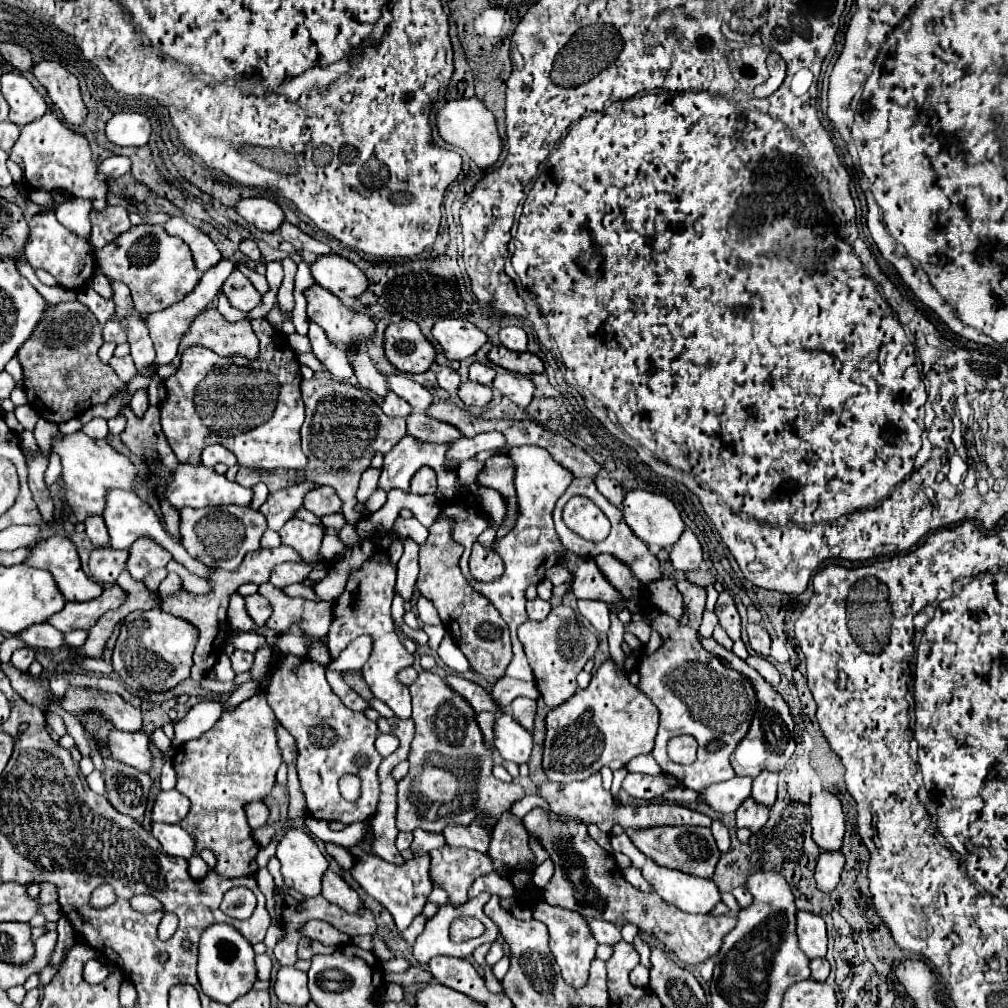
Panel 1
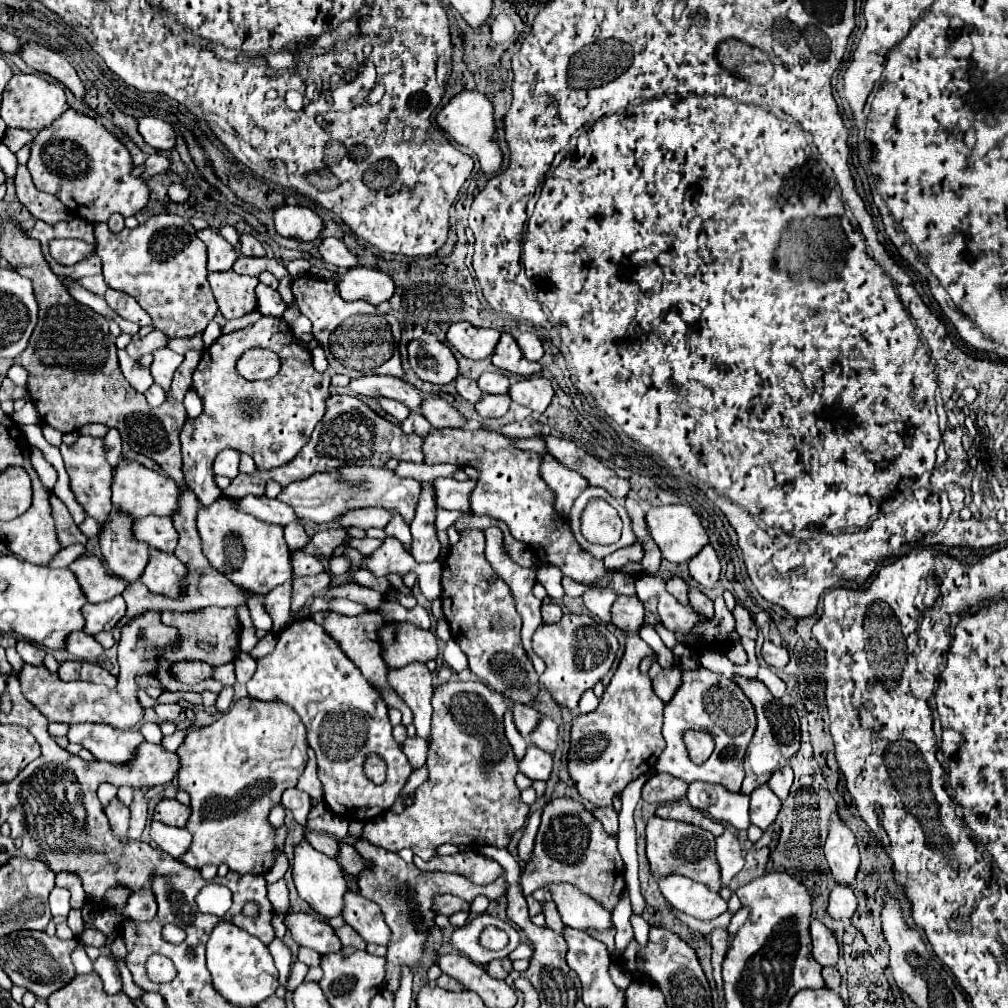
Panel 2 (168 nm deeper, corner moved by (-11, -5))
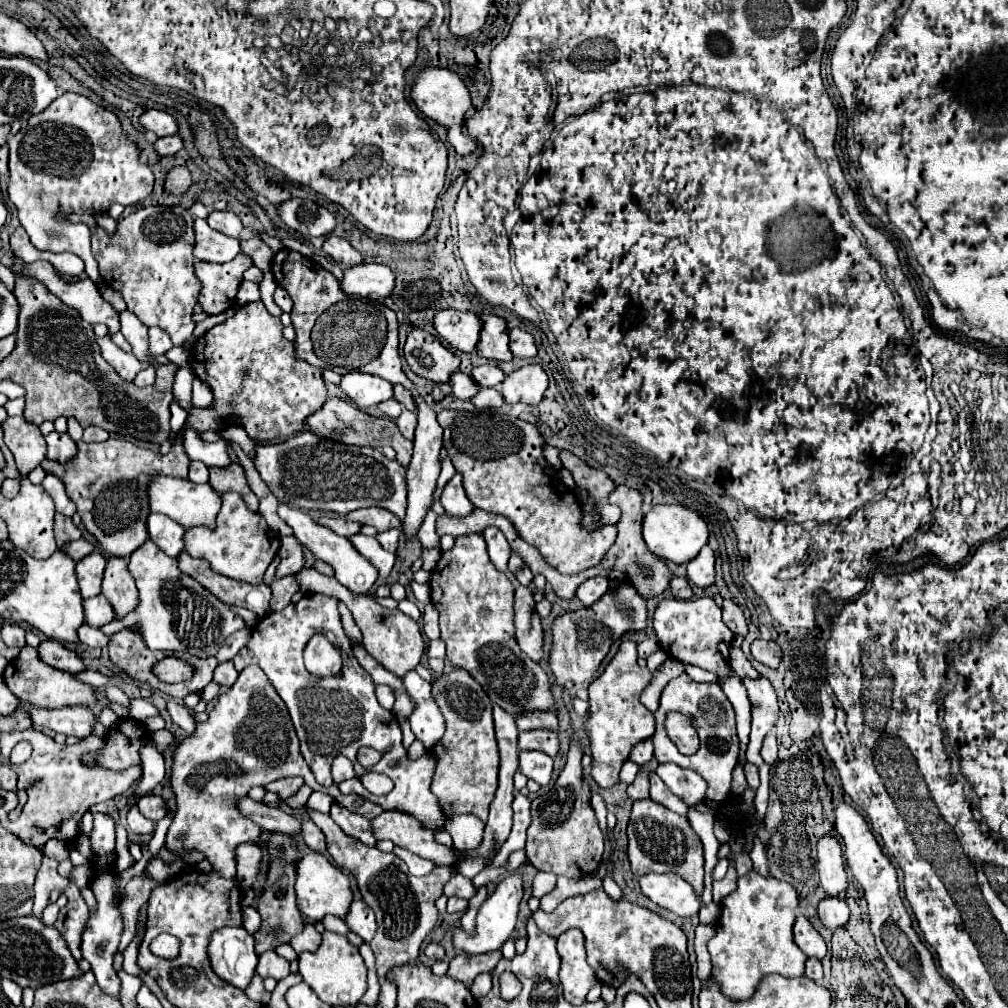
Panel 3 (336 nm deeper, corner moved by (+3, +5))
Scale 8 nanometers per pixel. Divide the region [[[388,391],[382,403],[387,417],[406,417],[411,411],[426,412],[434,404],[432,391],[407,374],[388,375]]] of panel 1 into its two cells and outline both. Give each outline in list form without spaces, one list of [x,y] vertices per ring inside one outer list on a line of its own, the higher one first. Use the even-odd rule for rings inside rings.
[[[407,374],[388,375],[388,389],[395,391],[395,394],[404,398],[404,401],[411,405],[412,411],[426,412],[434,404],[432,391],[421,383],[416,382]]]
[[[388,389],[381,406],[387,417],[406,417],[411,414],[412,407],[404,398],[400,398],[395,391]]]

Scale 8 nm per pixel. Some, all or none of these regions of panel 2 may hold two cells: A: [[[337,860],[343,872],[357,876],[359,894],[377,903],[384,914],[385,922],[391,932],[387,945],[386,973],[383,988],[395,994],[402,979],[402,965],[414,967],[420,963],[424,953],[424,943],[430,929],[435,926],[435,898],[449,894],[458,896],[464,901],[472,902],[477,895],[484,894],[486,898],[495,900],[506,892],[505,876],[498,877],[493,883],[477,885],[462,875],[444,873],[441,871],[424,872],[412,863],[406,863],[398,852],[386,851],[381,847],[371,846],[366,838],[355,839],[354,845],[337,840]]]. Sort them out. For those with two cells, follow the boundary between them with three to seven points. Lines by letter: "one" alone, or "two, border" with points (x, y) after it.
A: two, border (353, 846), (368, 863), (357, 876)

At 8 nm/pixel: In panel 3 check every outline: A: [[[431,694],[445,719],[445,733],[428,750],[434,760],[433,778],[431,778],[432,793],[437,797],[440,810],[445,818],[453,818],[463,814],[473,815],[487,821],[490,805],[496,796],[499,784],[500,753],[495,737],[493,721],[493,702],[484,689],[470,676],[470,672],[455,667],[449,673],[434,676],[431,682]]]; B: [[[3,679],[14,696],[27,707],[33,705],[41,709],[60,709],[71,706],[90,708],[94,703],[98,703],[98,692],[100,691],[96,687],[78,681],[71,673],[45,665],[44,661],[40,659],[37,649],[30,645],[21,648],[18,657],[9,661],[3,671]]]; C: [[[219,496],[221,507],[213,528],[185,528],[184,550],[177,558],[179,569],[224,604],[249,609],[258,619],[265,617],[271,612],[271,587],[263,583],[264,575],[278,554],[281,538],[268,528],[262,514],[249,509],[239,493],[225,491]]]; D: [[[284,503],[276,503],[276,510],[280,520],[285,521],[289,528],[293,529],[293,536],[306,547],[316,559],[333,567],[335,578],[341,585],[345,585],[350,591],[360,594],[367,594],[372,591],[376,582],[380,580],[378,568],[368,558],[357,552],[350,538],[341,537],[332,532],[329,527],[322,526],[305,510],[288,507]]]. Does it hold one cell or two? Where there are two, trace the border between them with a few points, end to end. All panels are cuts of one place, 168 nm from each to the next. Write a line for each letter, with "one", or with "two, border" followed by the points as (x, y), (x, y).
A: one
B: one
C: two, border (184, 550), (192, 556), (203, 558), (213, 570), (225, 576), (251, 583), (262, 582)
D: one

